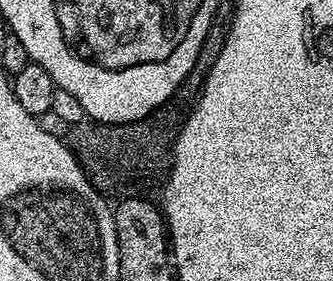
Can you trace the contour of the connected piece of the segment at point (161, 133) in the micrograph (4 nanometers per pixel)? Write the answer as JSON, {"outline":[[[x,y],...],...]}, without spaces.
{"outline":[[[221,52],[207,67],[207,73],[201,81],[187,79],[178,87],[168,101],[165,101],[142,121],[128,121],[126,125],[108,125],[102,121],[84,120],[80,125],[72,126],[72,149],[81,149],[82,160],[88,165],[89,173],[95,175],[102,190],[118,193],[118,198],[126,205],[148,205],[157,214],[161,227],[161,241],[170,251],[175,248],[173,241],[173,221],[169,221],[169,185],[173,181],[173,173],[177,173],[177,145],[181,145],[181,137],[185,137],[185,129],[189,129],[189,121],[197,117],[197,109],[201,109],[201,101],[205,101],[205,93],[209,93],[209,80],[213,77],[213,69],[223,63],[225,54]]]}

